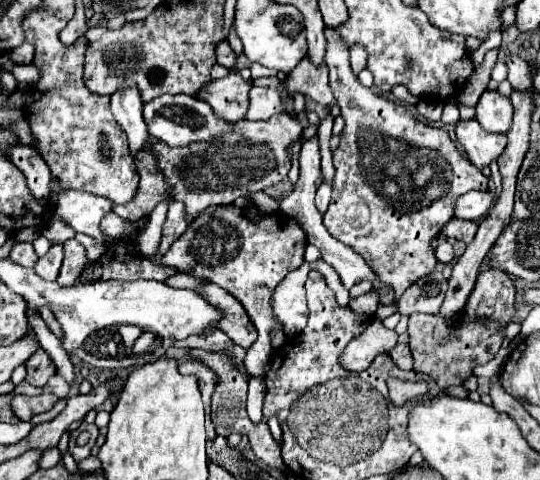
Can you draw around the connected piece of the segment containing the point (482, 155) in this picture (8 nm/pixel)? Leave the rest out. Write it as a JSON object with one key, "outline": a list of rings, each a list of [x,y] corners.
{"outline":[[[459,119],[455,125],[455,137],[465,149],[467,159],[479,169],[491,165],[491,161],[497,159],[507,145],[507,137],[503,133],[489,133],[481,129],[475,119]]]}

